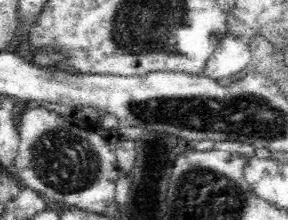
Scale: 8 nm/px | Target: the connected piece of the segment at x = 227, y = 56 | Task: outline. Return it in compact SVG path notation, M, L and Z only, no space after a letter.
M230 32L225 33L207 60L204 75L215 80L231 77L245 69L251 58L250 47L246 40L240 40Z

